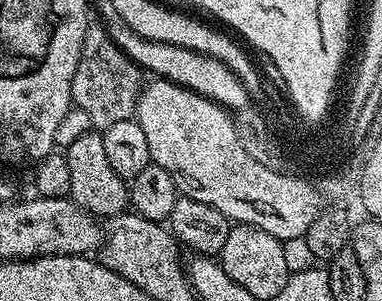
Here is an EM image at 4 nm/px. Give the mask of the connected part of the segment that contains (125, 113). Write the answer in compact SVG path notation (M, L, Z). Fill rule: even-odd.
M91 20L84 31L76 75L72 75L70 100L77 108L87 112L91 126L101 131L112 123L129 121L138 112L138 95L144 84L143 70L110 38L101 21Z

